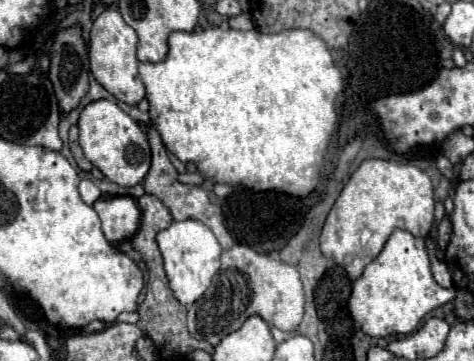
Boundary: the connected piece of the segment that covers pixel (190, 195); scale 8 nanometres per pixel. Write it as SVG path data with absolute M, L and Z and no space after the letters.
M151 123L149 125L149 131L147 131L147 139L149 139L149 145L151 145L151 155L153 155L153 161L151 161L151 169L143 181L143 187L145 187L145 193L151 193L155 197L159 197L171 211L173 219L175 221L185 221L185 219L197 219L197 221L203 221L217 237L219 245L223 249L229 249L233 245L233 239L229 235L229 231L225 229L223 225L223 211L221 211L221 201L215 197L215 193L207 193L203 191L201 187L197 185L181 185L177 181L177 169L171 165L169 157L167 157L167 149L159 137L159 131L157 127Z

